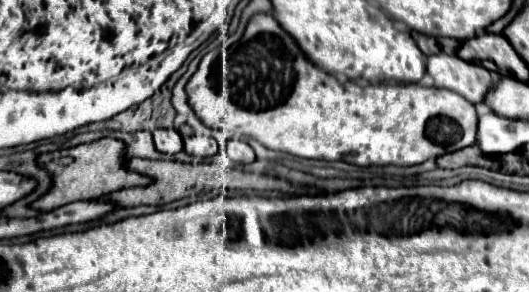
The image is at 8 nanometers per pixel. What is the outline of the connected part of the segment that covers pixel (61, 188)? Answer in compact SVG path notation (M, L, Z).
M100 138L90 144L74 146L70 150L58 150L58 152L48 152L38 158L38 164L44 166L46 170L52 172L54 176L54 186L48 194L38 198L32 206L40 212L50 212L56 210L64 204L76 202L76 200L94 200L100 196L108 196L116 190L122 188L132 188L132 186L148 186L152 178L142 176L138 172L132 172L126 168L126 156L124 156L124 142L116 138Z

